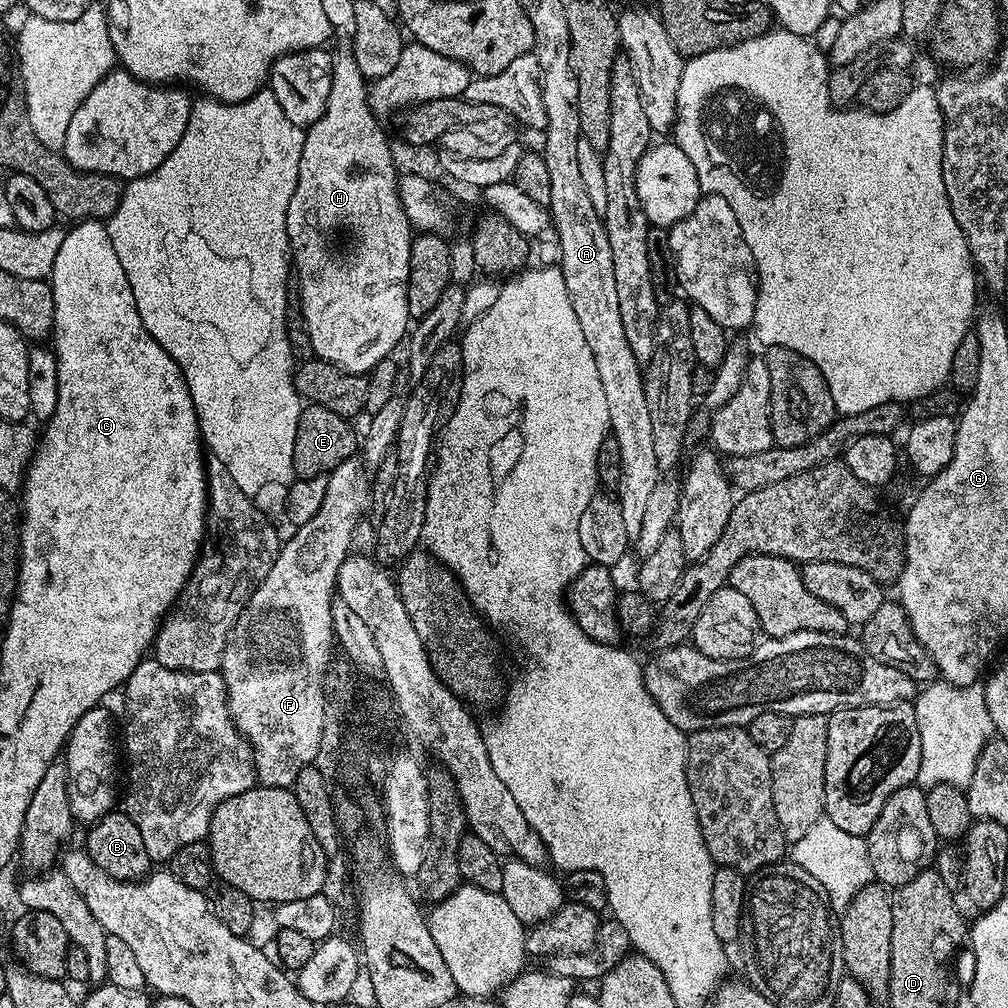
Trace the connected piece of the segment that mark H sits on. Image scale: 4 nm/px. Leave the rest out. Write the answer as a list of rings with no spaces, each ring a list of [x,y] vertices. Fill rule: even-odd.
[[[351,47],[335,49],[332,57],[332,82],[330,98],[326,100],[326,110],[318,122],[314,122],[304,133],[302,146],[302,162],[298,162],[298,186],[294,186],[294,195],[290,197],[290,206],[286,210],[286,234],[291,259],[294,261],[294,272],[300,275],[298,295],[302,314],[306,322],[306,330],[310,334],[310,342],[314,346],[316,356],[326,363],[340,368],[344,372],[367,374],[372,371],[379,360],[387,360],[393,355],[396,347],[401,347],[410,328],[410,317],[407,310],[408,279],[410,278],[410,246],[414,229],[406,218],[406,210],[400,201],[398,187],[398,171],[392,161],[392,152],[388,149],[388,136],[380,129],[381,121],[368,104],[369,85],[366,83],[363,67],[357,62]]]

